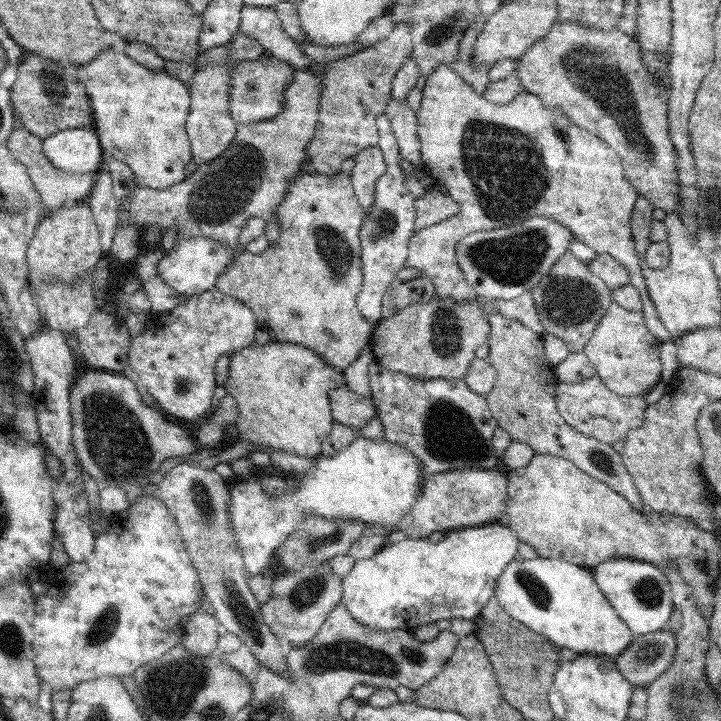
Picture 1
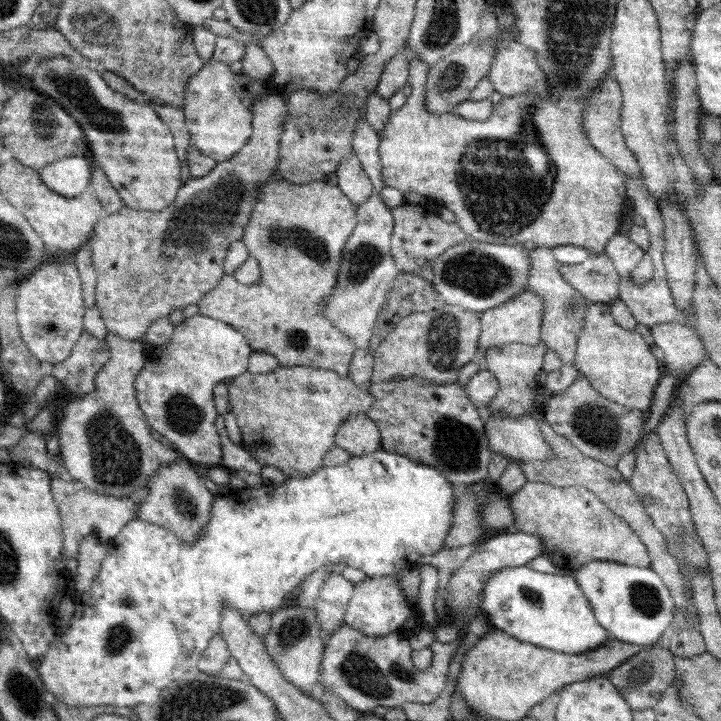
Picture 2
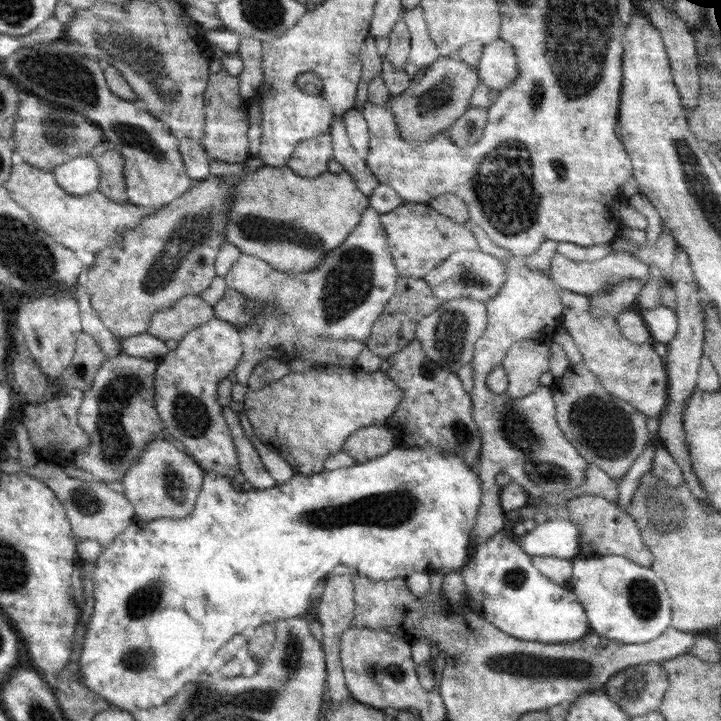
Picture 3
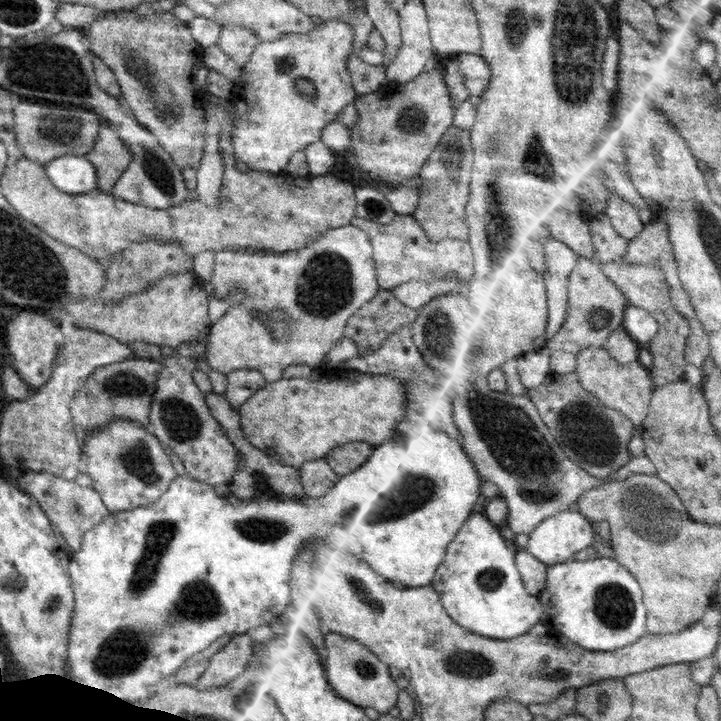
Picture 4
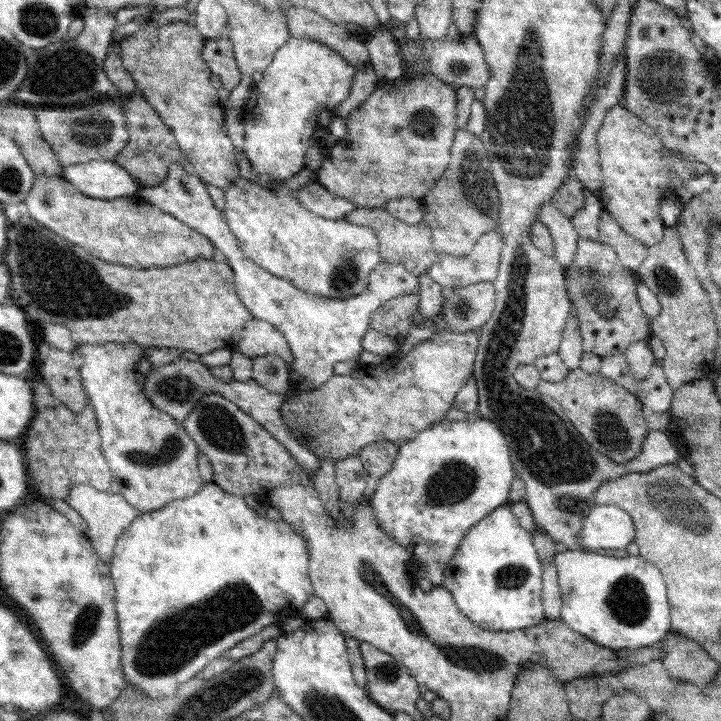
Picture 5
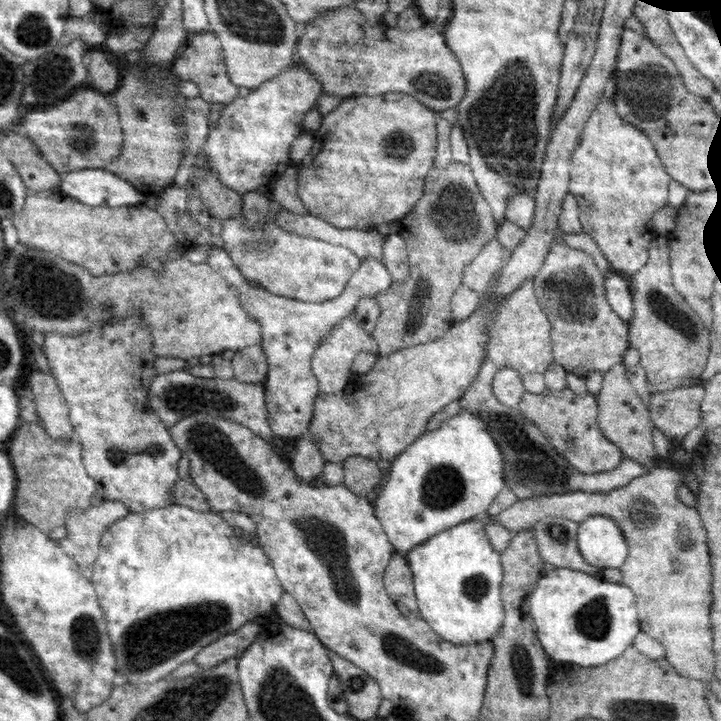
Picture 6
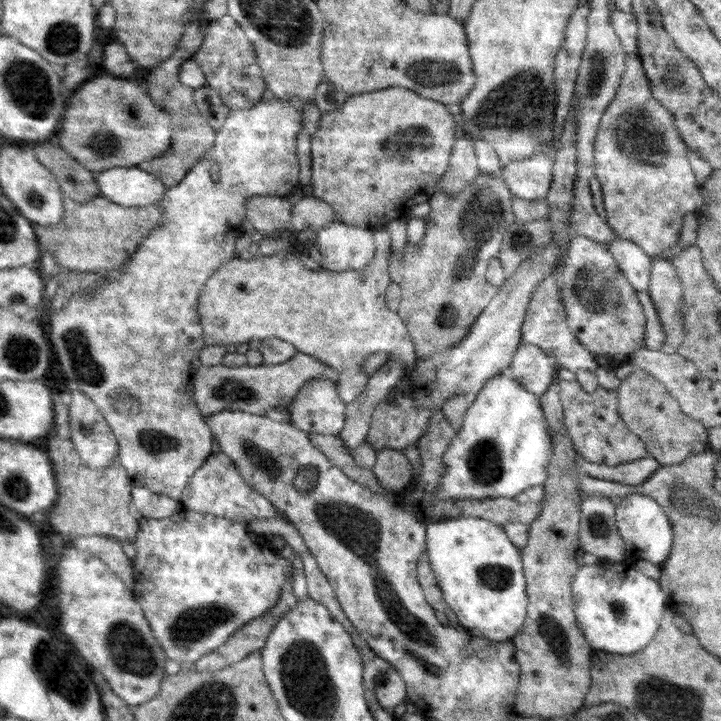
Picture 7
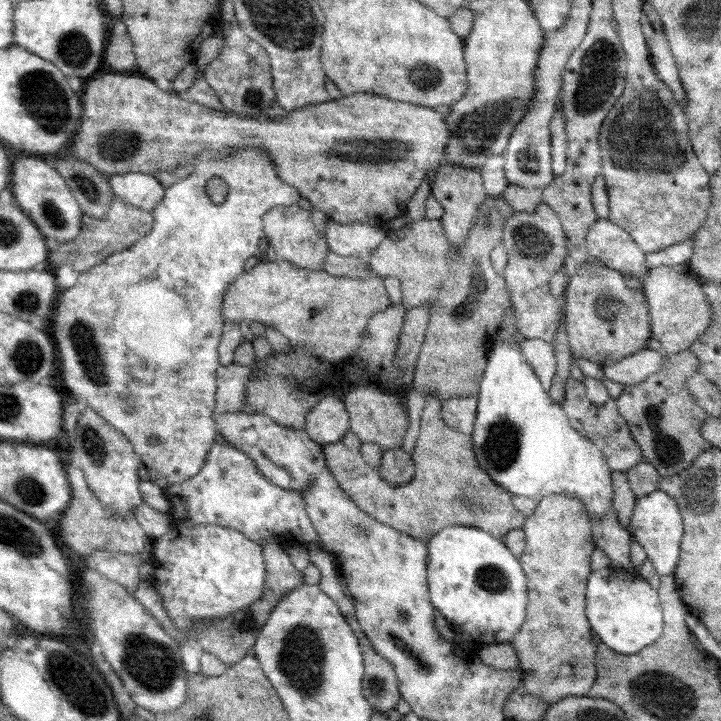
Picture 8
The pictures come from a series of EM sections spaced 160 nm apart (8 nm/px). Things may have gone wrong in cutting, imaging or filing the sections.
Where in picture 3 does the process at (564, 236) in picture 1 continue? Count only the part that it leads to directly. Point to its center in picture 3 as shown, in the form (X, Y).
(478, 275)

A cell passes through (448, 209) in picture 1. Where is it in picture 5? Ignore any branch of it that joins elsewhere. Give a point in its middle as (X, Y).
(409, 245)

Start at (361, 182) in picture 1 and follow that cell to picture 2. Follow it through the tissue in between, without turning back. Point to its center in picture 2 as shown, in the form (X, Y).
(352, 180)

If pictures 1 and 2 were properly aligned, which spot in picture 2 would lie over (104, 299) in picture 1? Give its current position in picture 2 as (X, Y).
(92, 328)

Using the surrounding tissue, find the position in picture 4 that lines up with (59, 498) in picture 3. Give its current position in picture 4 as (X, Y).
(33, 493)

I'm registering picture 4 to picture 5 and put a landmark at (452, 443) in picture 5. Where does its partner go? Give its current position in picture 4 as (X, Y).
(431, 442)

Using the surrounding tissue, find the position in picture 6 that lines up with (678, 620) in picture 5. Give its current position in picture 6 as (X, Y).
(650, 635)

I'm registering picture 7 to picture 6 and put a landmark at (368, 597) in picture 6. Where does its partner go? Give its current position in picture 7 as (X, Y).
(396, 587)

